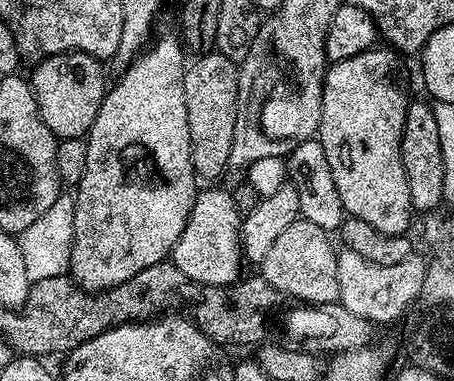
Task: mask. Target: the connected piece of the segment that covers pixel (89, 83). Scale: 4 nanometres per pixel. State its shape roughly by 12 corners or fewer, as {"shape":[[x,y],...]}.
{"shape":[[45,57],[28,80],[55,137],[85,138],[108,88],[99,58]]}

